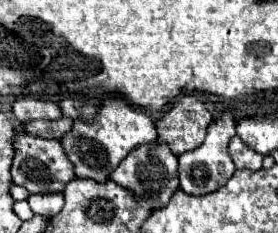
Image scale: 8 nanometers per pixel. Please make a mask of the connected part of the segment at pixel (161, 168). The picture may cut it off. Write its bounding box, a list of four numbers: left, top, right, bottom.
[111,141,179,209]

